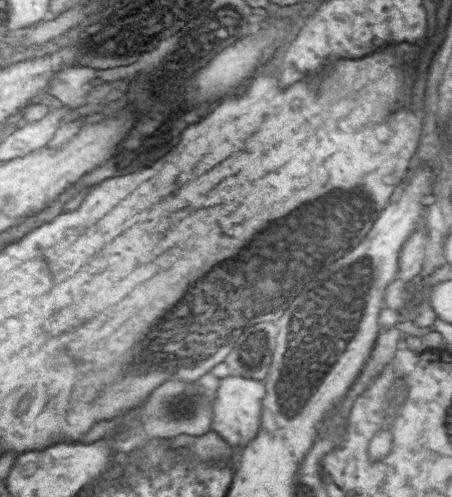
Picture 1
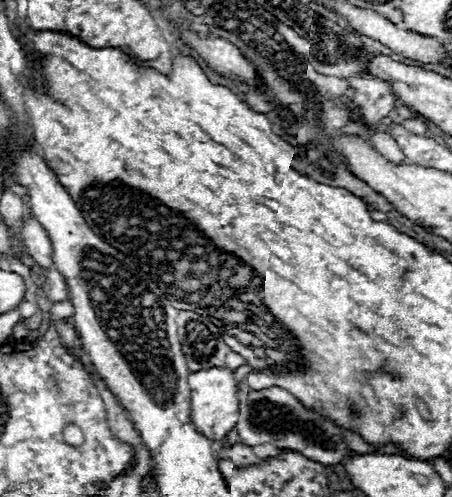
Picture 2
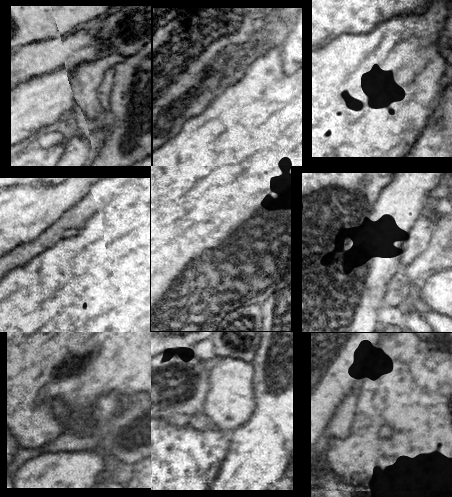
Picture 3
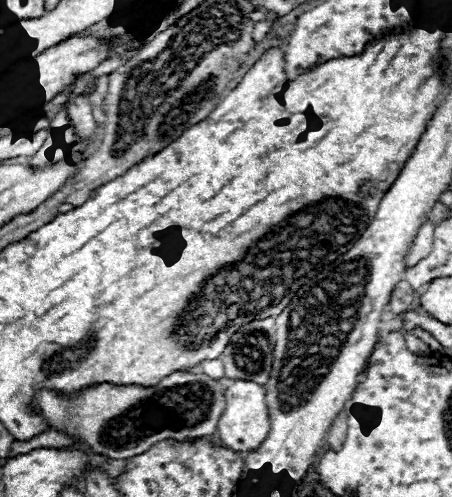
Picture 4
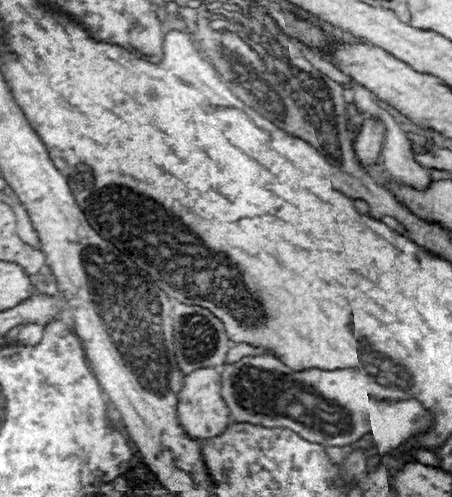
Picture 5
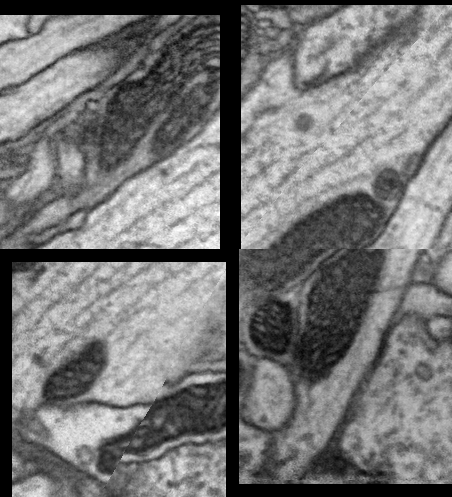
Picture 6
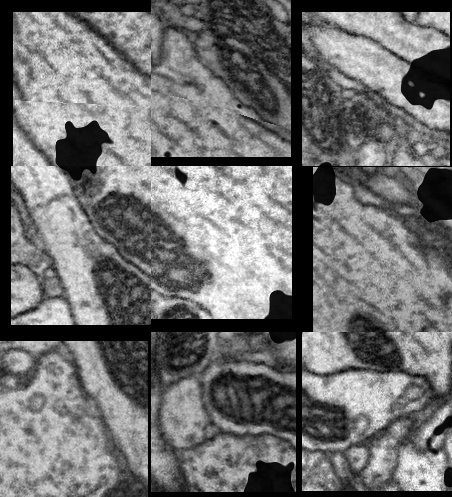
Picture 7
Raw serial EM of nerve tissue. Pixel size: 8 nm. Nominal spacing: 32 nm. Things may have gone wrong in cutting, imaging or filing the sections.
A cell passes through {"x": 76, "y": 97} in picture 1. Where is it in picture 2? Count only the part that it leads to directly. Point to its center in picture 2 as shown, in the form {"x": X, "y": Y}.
{"x": 374, "y": 95}

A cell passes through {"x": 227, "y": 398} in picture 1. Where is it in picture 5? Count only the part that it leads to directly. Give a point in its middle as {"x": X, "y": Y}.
{"x": 202, "y": 413}

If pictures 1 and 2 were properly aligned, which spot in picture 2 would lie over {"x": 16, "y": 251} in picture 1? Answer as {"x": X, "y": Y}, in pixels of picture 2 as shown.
{"x": 433, "y": 261}

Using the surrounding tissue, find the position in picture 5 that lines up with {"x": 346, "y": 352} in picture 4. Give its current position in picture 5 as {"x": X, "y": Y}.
{"x": 102, "y": 339}

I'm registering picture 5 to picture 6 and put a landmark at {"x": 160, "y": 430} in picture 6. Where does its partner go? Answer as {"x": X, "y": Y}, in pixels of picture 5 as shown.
{"x": 307, "y": 415}

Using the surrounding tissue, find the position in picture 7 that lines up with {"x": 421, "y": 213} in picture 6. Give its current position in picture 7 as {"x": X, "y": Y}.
{"x": 54, "y": 211}

